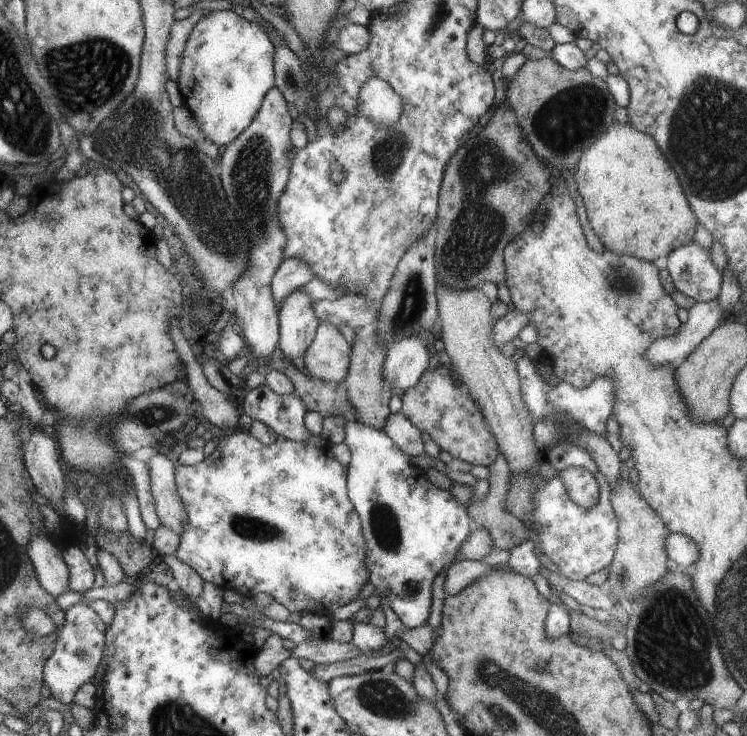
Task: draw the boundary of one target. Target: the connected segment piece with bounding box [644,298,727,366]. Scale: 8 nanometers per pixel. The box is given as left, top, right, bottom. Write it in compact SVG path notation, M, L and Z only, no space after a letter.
M718 298L706 303L696 303L689 310L688 320L682 323L678 334L654 340L644 358L652 366L678 364L683 361L706 336L727 319Z

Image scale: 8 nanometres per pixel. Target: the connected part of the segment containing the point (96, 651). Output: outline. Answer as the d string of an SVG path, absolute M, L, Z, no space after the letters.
M82 602L63 611L64 626L55 633L54 652L44 665L43 680L48 695L69 705L81 686L94 682L94 675L103 659L106 624L90 605Z

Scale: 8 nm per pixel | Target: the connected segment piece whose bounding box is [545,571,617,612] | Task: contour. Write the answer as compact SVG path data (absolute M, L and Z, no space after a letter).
M551 571L545 578L554 592L568 594L580 605L603 608L609 612L615 611L617 603L610 598L610 594L602 586L591 585L586 581L573 581L554 571Z

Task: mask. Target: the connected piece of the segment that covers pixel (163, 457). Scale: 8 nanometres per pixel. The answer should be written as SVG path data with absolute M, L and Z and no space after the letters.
M157 454L146 461L146 464L158 518L162 525L180 536L184 527L188 526L188 514L176 492L176 463L166 454Z

